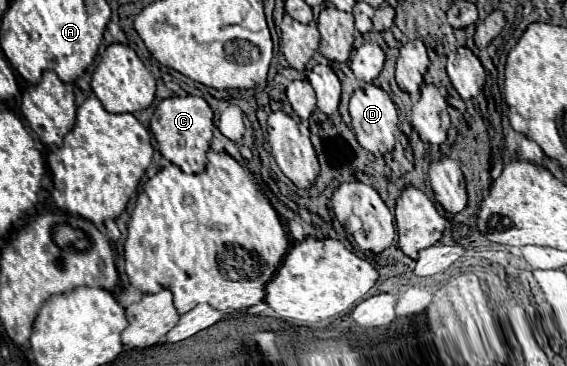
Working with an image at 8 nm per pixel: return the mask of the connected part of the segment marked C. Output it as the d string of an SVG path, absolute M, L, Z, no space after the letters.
M171 96L159 102L151 118L151 132L159 144L159 152L187 174L199 174L207 164L207 150L213 136L213 112L199 96Z

